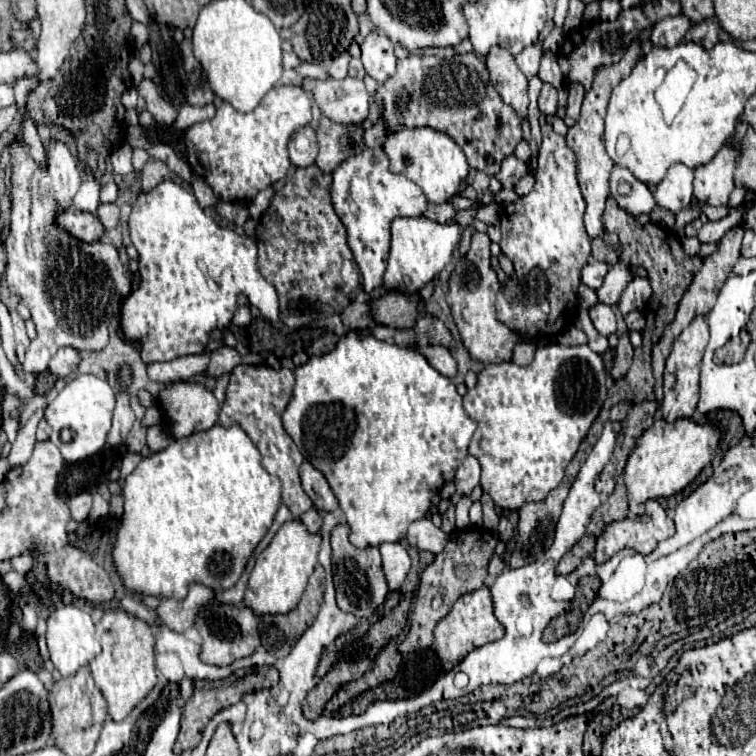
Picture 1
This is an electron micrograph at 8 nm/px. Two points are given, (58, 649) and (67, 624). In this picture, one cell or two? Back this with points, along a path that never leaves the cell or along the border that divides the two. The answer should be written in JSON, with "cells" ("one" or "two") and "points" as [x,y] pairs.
{"cells":"one","points":[[58,637]]}

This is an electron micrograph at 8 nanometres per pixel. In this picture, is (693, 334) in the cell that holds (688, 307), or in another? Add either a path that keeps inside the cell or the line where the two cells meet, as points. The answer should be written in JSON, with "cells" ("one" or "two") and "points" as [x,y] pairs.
{"cells":"two","points":[[660,403],[664,396],[664,369],[675,338],[693,321],[695,316],[706,315]]}

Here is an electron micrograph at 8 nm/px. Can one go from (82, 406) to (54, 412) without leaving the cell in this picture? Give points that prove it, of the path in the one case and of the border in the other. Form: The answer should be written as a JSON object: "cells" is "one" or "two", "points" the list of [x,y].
{"cells":"one","points":[[68,415]]}

